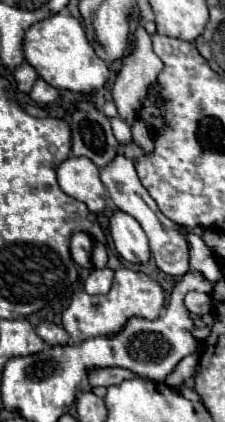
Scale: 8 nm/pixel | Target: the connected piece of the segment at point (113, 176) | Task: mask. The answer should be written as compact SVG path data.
M120 150L114 160L106 166L100 168L100 180L104 182L104 186L108 188L110 192L110 198L114 202L116 208L128 212L130 216L134 216L142 230L146 232L148 240L150 240L150 250L152 250L152 256L158 264L158 268L170 276L184 276L188 272L188 242L184 240L182 232L176 230L176 224L172 220L168 220L156 206L156 202L150 198L148 190L142 186L138 174L136 174L136 166L134 166L134 160L126 158L124 152Z

